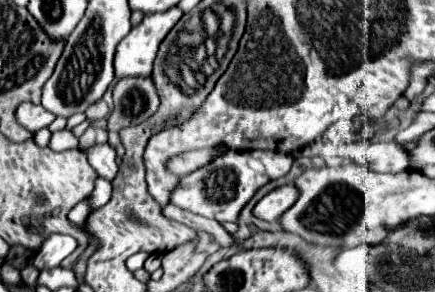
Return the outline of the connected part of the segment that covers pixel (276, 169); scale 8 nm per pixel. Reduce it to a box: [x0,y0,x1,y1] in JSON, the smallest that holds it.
[170,150,292,222]

